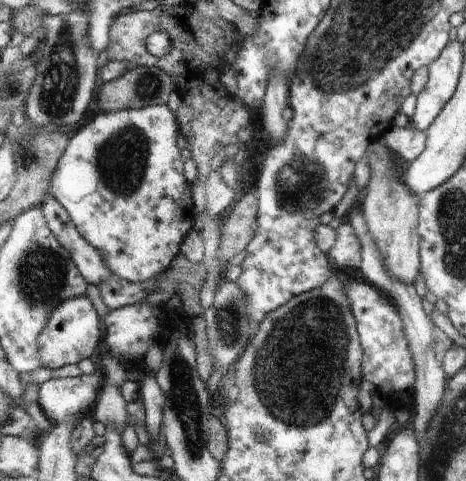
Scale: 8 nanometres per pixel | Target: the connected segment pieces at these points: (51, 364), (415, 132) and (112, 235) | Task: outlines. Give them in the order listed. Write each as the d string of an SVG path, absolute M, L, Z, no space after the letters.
M77 296L62 302L49 316L47 326L38 338L42 368L59 369L66 365L77 365L82 358L92 358L102 338L98 324L98 314L86 296Z
M393 124L382 136L388 149L400 154L406 164L424 150L427 141L427 132L412 126L398 127Z
M167 104L152 105L150 108L146 108L146 112L148 112L148 118L134 118L134 108L105 111L98 114L89 124L78 126L72 130L69 146L65 148L65 152L57 164L57 170L51 176L51 186L46 192L62 204L72 217L78 232L105 256L105 263L109 265L113 274L130 282L144 282L153 279L156 275L160 275L170 268L172 260L181 252L181 244L186 235L194 227L197 212L191 191L192 185L184 176L182 155L176 145L180 127L175 113L170 110Z

